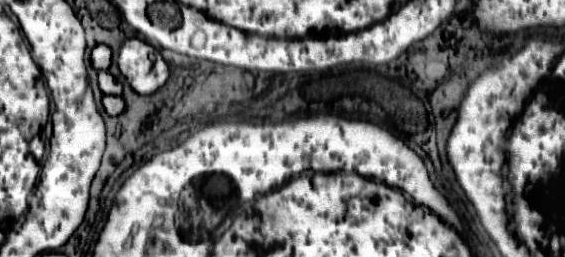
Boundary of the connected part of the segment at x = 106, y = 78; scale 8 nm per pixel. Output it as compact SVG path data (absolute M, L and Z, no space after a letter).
M100 72L98 84L100 84L100 90L104 94L122 94L122 84L110 72Z

